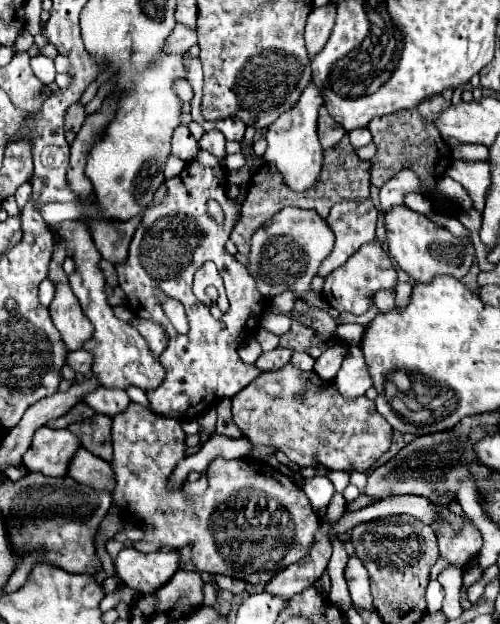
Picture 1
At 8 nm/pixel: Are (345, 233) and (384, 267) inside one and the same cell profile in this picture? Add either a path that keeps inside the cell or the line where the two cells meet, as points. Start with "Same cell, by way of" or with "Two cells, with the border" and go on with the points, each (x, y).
Two cells, with the border (325, 277), (334, 272), (336, 268), (344, 266), (364, 244), (369, 244), (376, 239)

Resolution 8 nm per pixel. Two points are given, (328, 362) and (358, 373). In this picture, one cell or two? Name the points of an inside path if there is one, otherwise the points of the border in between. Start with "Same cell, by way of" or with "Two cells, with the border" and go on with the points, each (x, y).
Two cells, with the border (332, 381), (338, 373), (346, 354), (349, 352), (349, 346)

